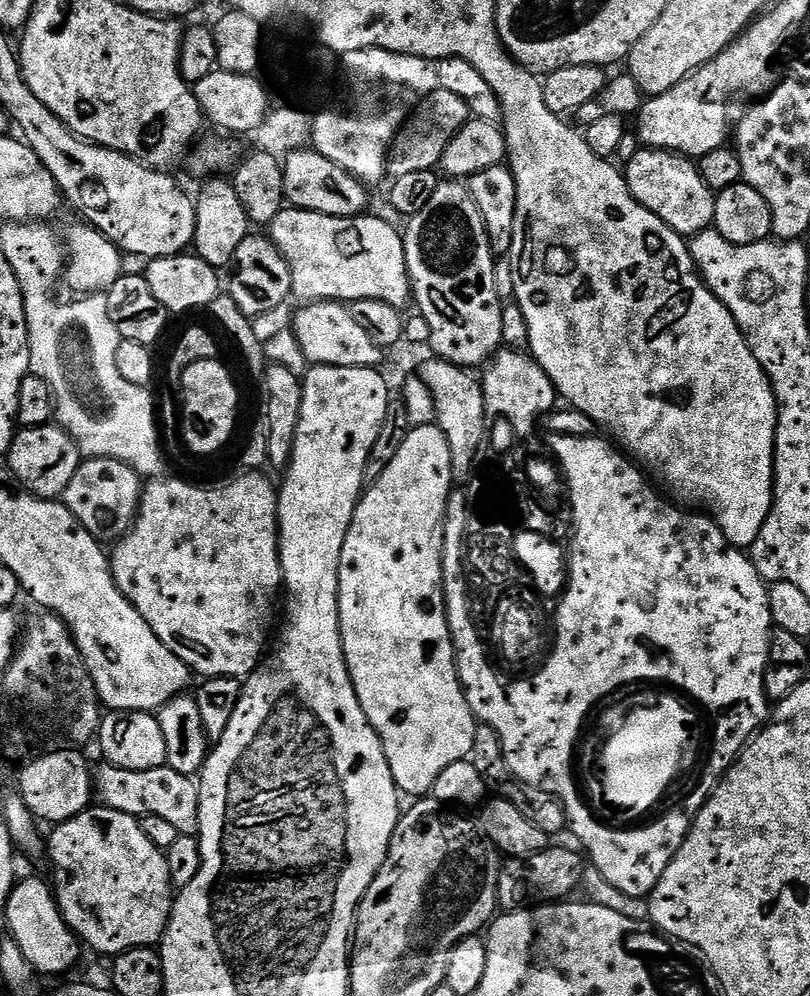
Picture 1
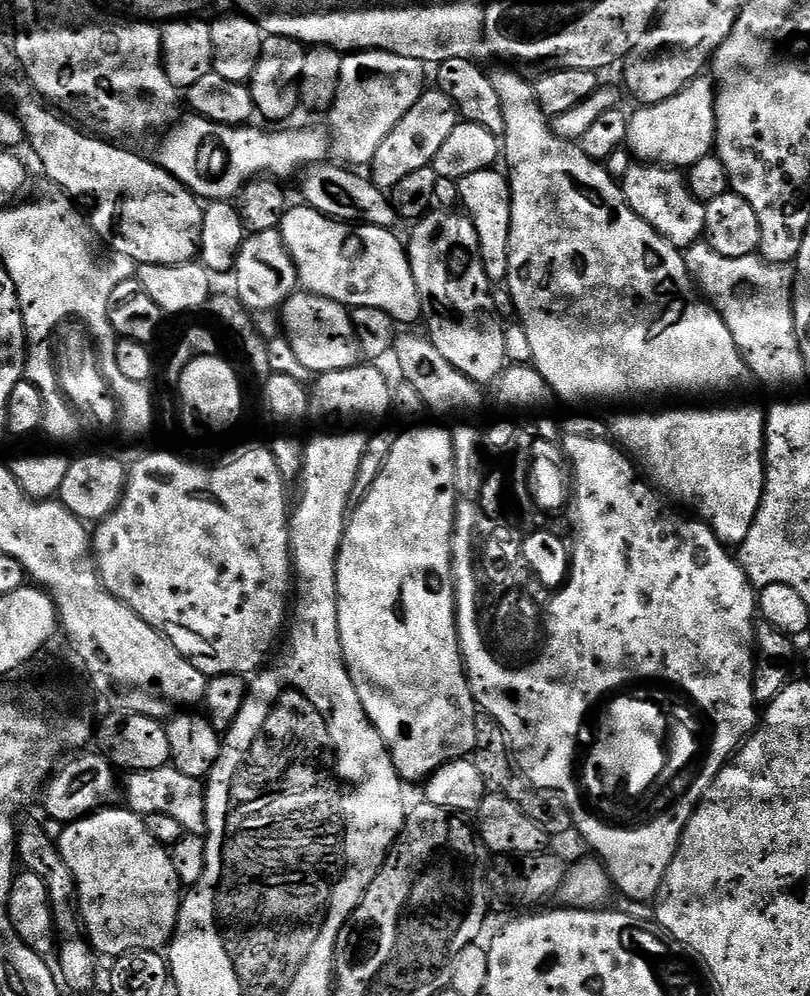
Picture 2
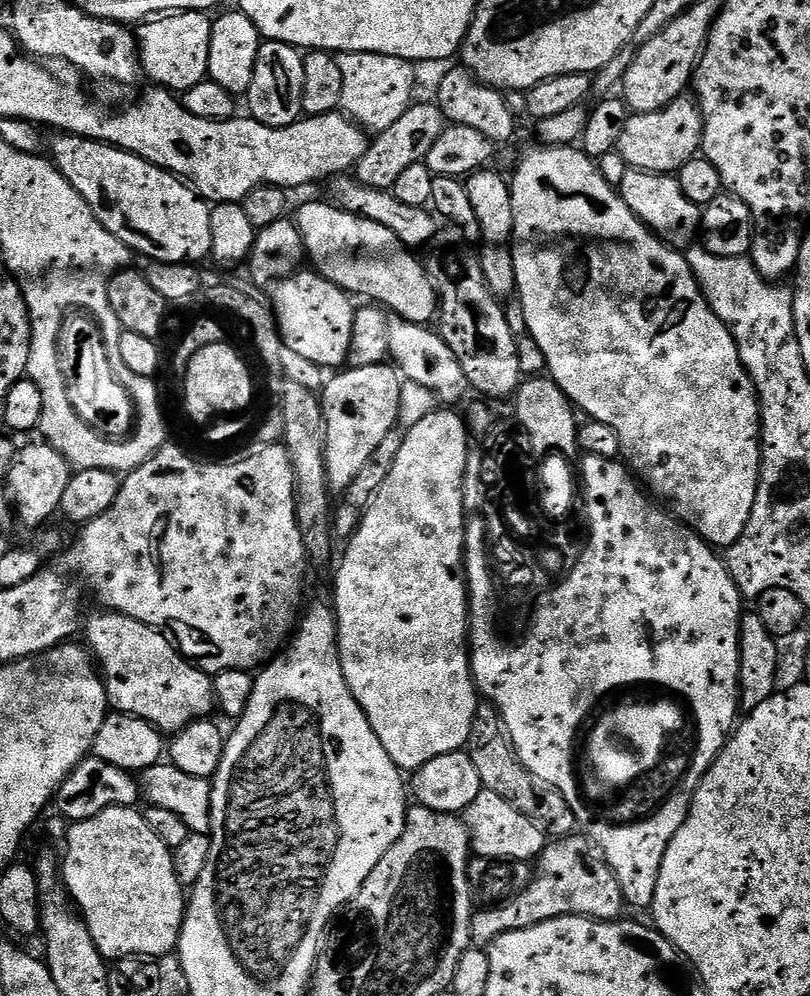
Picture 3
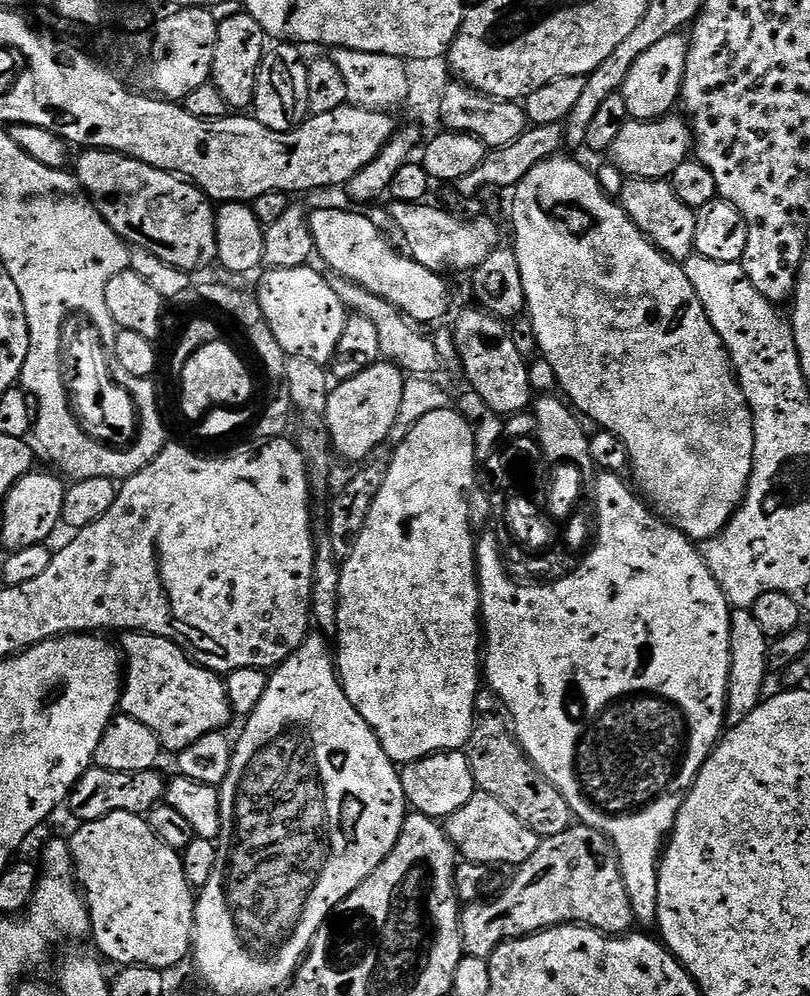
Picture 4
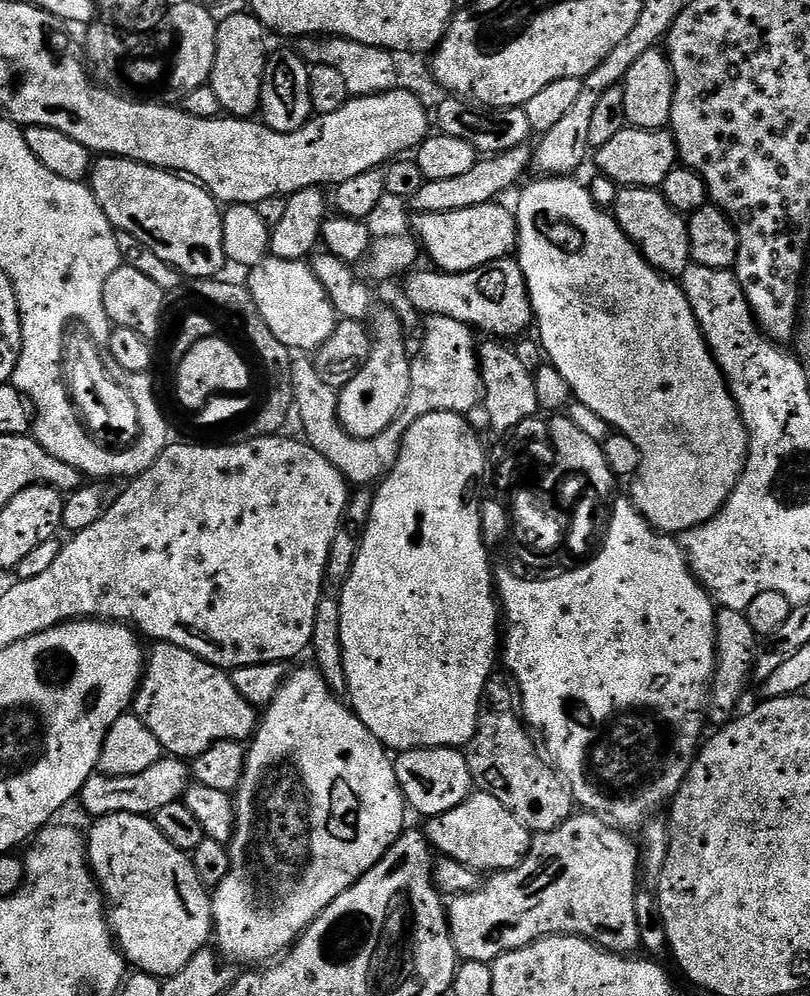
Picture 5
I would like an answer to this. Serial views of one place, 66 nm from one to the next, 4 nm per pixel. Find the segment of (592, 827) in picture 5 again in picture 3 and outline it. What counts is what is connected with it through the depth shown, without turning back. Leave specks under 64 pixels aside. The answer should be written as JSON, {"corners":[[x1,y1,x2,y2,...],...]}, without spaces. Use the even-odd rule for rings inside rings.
{"corners":[[573,834,557,839,555,842,549,843,548,847,545,848,544,853,538,857,538,863,535,865,534,875,529,879,526,887,520,892,515,893,507,902,499,906,488,906,483,910,485,912,477,911,472,918,472,944,476,946,487,946,496,941,496,939,502,934,507,932,513,932,514,930,522,930,523,928,529,928,530,926,538,926,542,922,547,920,553,920,554,918,562,918,563,916,589,916,591,920,618,920,621,919,622,913,620,912,623,908,626,908,626,901,622,890,620,889,620,883,618,878,614,874,614,870,608,865,608,859,606,854,600,849,600,847,594,843,591,838,584,834]]}

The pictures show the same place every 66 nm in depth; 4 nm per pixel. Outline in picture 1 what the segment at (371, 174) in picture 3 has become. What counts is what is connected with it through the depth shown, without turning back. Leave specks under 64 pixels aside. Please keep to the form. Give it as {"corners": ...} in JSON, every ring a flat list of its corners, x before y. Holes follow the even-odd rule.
{"corners":[[437,88,416,105,405,120,403,128,396,133,396,138,390,145,387,175,403,178,405,174,418,174,421,170,433,171,439,165,450,138,454,138,454,134,458,134,458,130,462,130,462,126,466,126,469,119,470,113,462,98,450,94,450,90,445,88]]}

